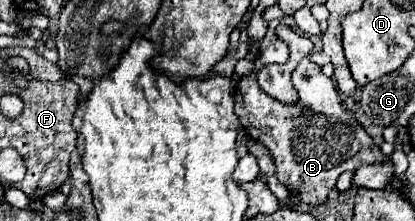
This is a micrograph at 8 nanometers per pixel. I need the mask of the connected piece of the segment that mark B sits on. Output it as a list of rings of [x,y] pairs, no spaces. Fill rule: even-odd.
[[[310,58],[300,60],[292,79],[300,94],[300,102],[284,106],[260,90],[254,74],[240,78],[234,92],[234,112],[244,130],[270,150],[278,168],[276,176],[280,184],[294,188],[306,204],[324,204],[342,172],[356,170],[364,164],[380,164],[388,158],[344,108],[334,82],[324,76],[320,68],[310,62]],[[306,74],[310,76],[308,80],[304,78]]]

